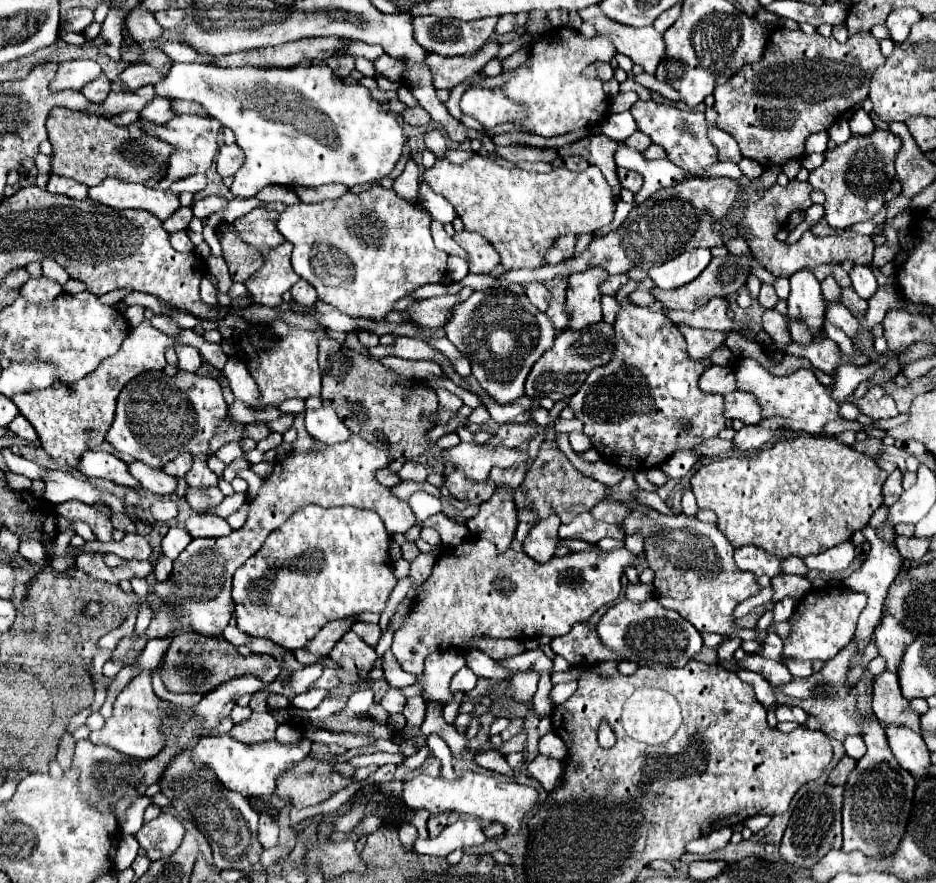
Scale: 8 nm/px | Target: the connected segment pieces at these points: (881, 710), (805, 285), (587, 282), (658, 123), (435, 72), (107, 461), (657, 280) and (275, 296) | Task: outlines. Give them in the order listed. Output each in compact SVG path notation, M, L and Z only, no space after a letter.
M884 672L876 678L872 710L884 728L906 726L914 732L920 732L920 714L910 710L908 700L900 694L898 676L892 672Z
M802 268L790 276L790 296L788 296L788 316L794 320L804 320L810 330L820 332L824 322L824 302L820 292L820 282L816 276Z
M590 266L588 270L572 274L568 278L570 284L566 292L566 302L572 306L568 328L580 330L602 320L600 284L606 278L608 278L608 272L600 266Z
M638 100L630 108L630 112L638 124L638 130L648 134L654 144L662 146L668 154L668 160L674 162L678 168L682 168L686 174L702 176L708 166L718 162L718 152L714 144L708 140L708 124L706 124L704 112L684 112L680 108L666 106L654 100L648 100L648 102Z
M478 50L472 58L466 56L440 56L440 54L428 54L424 64L432 74L434 88L452 90L456 84L460 84L464 78L480 72L488 60L496 58L498 50Z
M88 450L80 460L80 472L84 476L92 478L106 478L122 486L130 486L134 490L140 490L140 482L130 474L128 464L116 458L114 454L102 452L102 450Z
M698 248L698 250L690 250L684 252L660 266L650 268L648 276L654 280L654 284L658 288L678 288L684 286L688 282L692 282L694 278L700 276L700 272L710 264L712 256L708 248Z
M284 242L282 246L270 250L264 256L264 266L250 280L246 280L246 288L250 290L256 304L278 306L282 304L282 294L290 290L300 276L292 270L290 264L292 244Z

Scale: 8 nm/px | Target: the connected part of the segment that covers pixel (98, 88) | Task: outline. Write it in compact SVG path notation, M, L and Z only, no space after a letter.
M102 74L100 78L96 78L94 82L88 82L84 88L82 88L82 94L92 100L92 102L104 102L106 96L110 92L110 80Z

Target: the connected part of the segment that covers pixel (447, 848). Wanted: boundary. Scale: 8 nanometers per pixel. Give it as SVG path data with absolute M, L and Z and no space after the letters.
M460 818L454 824L446 826L436 838L418 840L416 852L446 858L454 850L466 850L472 846L480 846L484 842L486 836L482 832L482 826L474 818Z

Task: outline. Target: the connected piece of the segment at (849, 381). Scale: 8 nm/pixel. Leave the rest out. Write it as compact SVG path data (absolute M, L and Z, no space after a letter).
M840 366L834 374L834 388L832 388L832 396L840 402L844 402L856 388L858 384L864 380L864 372L856 366Z

